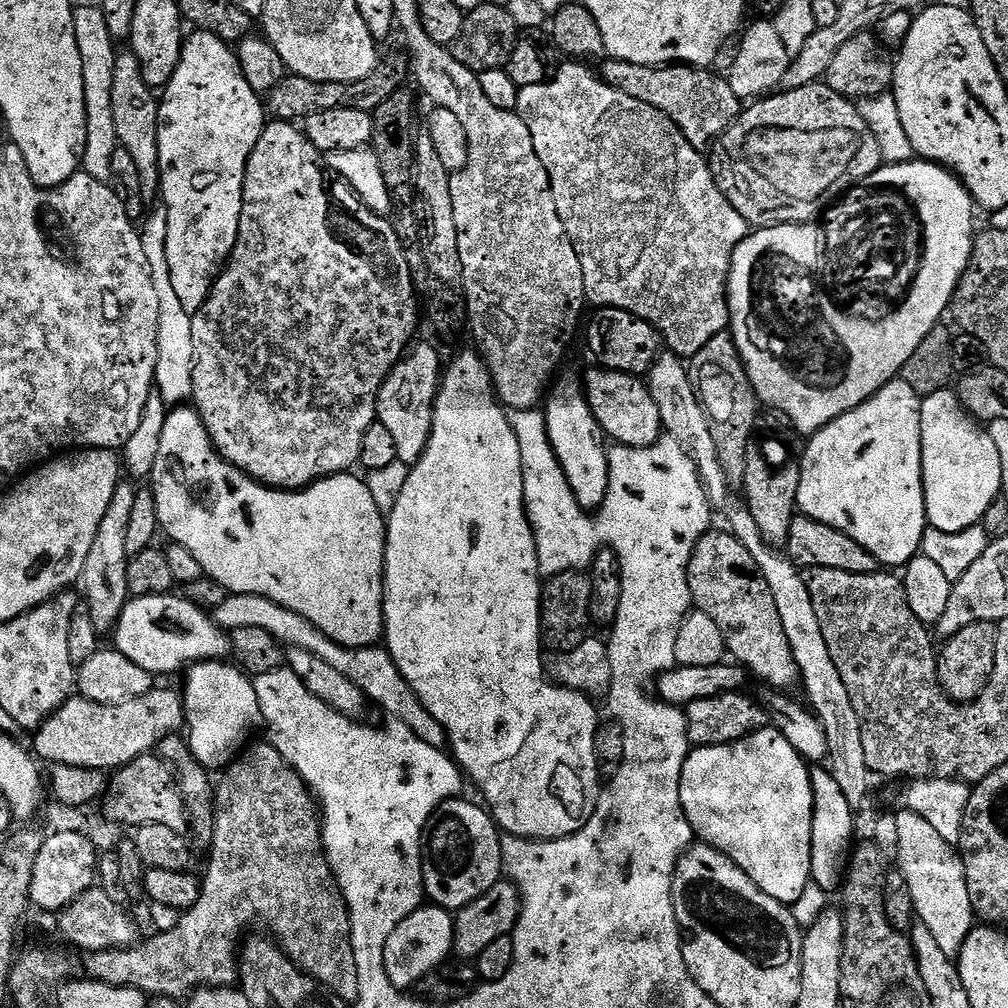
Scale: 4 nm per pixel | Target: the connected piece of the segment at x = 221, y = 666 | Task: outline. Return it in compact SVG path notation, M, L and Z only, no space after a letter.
M202 660L191 665L187 669L187 674L188 677L184 680L184 688L182 687L182 699L184 701L188 749L192 752L192 757L203 768L223 770L240 755L246 742L253 739L253 737L251 738L252 731L263 725L264 719L262 718L262 710L258 706L255 683L235 663L224 660Z

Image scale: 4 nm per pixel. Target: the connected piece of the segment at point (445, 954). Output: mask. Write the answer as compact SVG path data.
M422 906L417 912L410 914L410 918L406 918L406 922L402 922L398 930L394 930L394 934L390 934L384 947L384 961L386 974L395 988L411 989L424 975L445 963L453 955L453 919L451 911L441 910L436 906Z

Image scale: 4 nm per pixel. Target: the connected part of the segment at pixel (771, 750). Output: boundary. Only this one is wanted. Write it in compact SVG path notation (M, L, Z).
M765 726L757 732L750 733L746 738L735 740L729 744L706 746L705 748L693 747L682 766L680 801L682 810L692 827L693 837L697 841L710 845L714 850L726 854L726 858L730 858L730 862L734 862L734 866L741 868L750 878L750 882L754 882L754 886L758 886L758 890L762 890L762 894L770 894L770 898L774 898L779 904L789 906L798 902L798 898L802 898L802 890L806 890L806 886L812 878L812 823L814 822L812 773L809 765L798 754L798 750L794 750L794 746L790 746L790 742L786 742L782 732L771 726Z

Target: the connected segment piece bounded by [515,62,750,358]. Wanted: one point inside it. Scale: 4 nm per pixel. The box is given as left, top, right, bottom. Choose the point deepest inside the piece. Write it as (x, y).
(655, 236)

